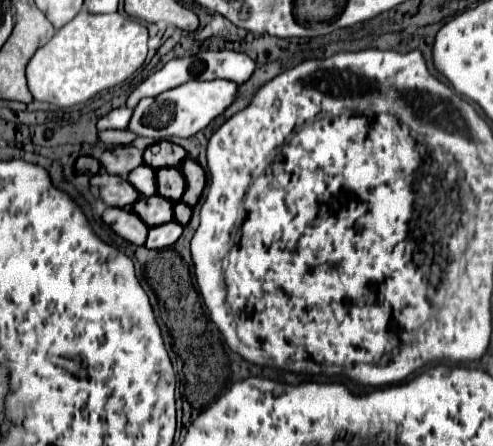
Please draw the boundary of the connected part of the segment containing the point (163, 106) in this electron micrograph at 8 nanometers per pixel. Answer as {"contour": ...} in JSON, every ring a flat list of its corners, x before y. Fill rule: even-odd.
{"contour":[[215,79,215,81,193,81,183,83,181,87,169,89,157,97,141,99,133,111,133,117,127,125,139,137,153,137,153,139,173,139,173,137,191,137,197,131,205,129,217,115,221,115,235,99,237,85]]}

